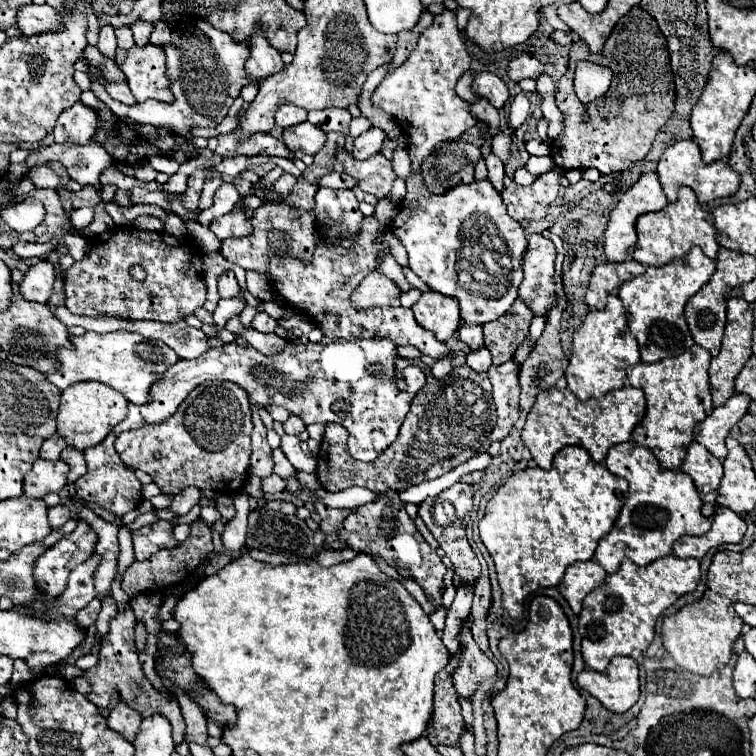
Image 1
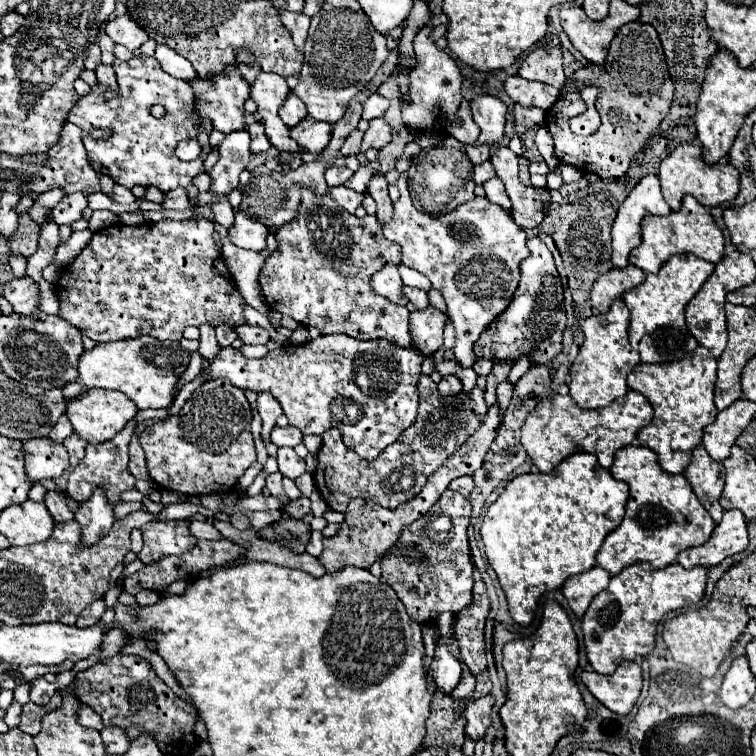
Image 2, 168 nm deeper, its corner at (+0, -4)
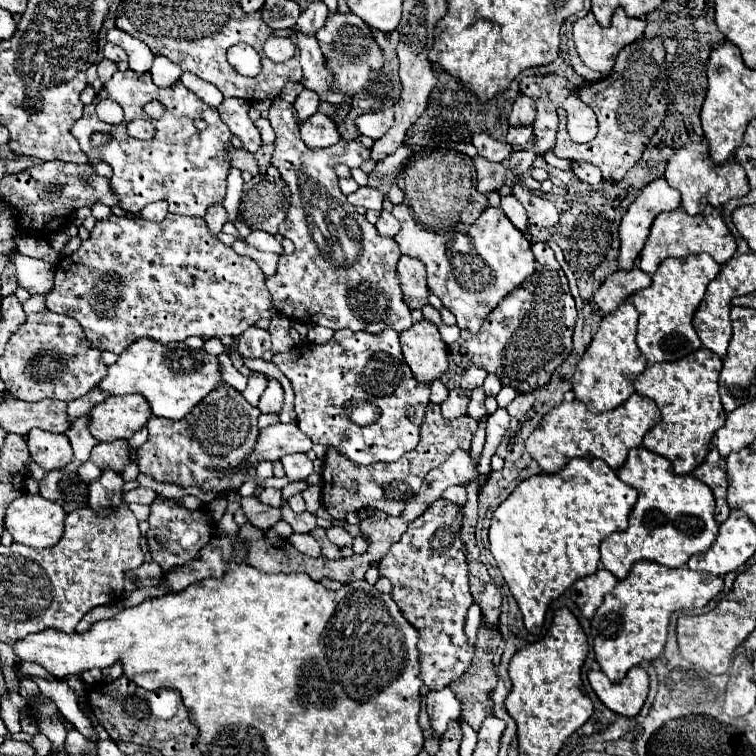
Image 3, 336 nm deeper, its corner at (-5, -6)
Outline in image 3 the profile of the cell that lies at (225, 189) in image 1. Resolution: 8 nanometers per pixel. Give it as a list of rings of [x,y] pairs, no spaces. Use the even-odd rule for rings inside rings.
[[[167,214],[163,222],[149,222],[129,216],[99,220],[79,250],[61,258],[59,268],[63,274],[55,274],[55,286],[47,294],[47,308],[51,312],[75,318],[87,340],[97,350],[121,354],[125,346],[145,336],[165,344],[179,342],[189,336],[239,336],[259,318],[275,316],[261,268],[251,258],[235,254],[219,238],[213,238],[203,218]]]

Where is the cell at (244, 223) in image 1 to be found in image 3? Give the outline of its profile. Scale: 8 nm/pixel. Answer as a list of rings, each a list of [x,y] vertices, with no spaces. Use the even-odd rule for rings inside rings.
[[[253,230],[247,238],[247,244],[257,248],[257,250],[263,250],[263,252],[273,252],[273,254],[279,254],[283,248],[281,244],[275,240],[275,236],[271,234],[265,234],[263,230]]]

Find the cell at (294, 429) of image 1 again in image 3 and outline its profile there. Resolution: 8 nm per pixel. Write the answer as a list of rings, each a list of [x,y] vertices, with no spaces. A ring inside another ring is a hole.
[[[275,424],[261,430],[255,450],[247,456],[247,464],[257,464],[261,460],[281,460],[285,454],[293,452],[309,452],[313,442],[307,434],[303,434],[295,424]]]

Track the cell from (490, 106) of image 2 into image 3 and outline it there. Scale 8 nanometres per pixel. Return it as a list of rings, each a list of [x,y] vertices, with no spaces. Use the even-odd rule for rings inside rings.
[[[481,130],[479,134],[475,134],[473,140],[471,140],[471,144],[477,148],[477,152],[479,152],[483,158],[487,158],[487,160],[491,160],[491,162],[503,162],[503,160],[507,160],[507,158],[511,156],[511,152],[513,152],[513,146],[511,146],[511,144],[495,140],[487,130]]]

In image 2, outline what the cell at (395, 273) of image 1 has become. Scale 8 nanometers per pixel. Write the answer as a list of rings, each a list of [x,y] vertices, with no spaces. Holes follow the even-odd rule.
[[[404,286],[404,296],[416,306],[416,310],[426,310],[428,308],[428,294],[418,290],[418,288],[410,288],[410,286]]]

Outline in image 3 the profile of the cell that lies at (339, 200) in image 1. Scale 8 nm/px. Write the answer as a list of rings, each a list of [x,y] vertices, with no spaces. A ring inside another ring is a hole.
[[[359,188],[353,194],[347,196],[347,202],[357,206],[363,206],[367,210],[381,210],[381,202],[383,202],[383,194],[377,188]]]

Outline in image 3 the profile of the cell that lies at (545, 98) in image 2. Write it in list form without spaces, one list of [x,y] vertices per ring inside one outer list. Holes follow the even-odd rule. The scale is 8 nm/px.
[[[519,94],[515,104],[513,104],[511,116],[509,116],[509,124],[511,126],[515,126],[515,124],[531,124],[535,114],[537,114],[537,110],[533,106],[533,98],[529,98],[525,94]]]

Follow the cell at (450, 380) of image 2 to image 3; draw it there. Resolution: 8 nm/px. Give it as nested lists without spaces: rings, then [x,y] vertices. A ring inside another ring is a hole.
[[[453,388],[453,390],[449,390],[449,398],[441,404],[441,414],[447,420],[459,418],[467,412],[467,404],[469,404],[469,392],[461,390],[461,388]]]

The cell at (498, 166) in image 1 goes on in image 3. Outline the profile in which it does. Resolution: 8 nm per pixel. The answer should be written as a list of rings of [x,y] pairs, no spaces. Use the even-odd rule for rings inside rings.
[[[503,196],[501,198],[501,210],[507,214],[507,218],[515,224],[515,228],[519,228],[521,232],[527,230],[527,214],[525,208],[521,206],[521,202],[515,196]]]

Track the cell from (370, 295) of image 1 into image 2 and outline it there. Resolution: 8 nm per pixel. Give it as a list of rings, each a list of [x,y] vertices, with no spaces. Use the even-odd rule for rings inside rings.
[[[386,264],[380,272],[376,272],[372,276],[372,288],[376,294],[388,298],[394,304],[402,304],[402,306],[408,304],[406,296],[402,294],[402,278],[396,264]]]

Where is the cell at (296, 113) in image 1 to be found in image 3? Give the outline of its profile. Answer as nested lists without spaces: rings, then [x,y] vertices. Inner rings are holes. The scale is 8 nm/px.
[[[303,90],[297,100],[293,102],[295,110],[297,110],[297,122],[303,124],[309,116],[313,116],[317,112],[317,106],[319,106],[319,96],[311,90]]]

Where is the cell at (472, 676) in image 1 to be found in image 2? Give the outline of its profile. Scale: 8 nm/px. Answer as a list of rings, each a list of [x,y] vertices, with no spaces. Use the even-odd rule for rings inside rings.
[[[484,696],[480,700],[476,700],[472,706],[468,706],[468,712],[466,712],[466,736],[476,742],[480,738],[486,736],[486,730],[490,728],[492,720],[490,720],[490,710],[494,706],[494,700],[492,696]]]

